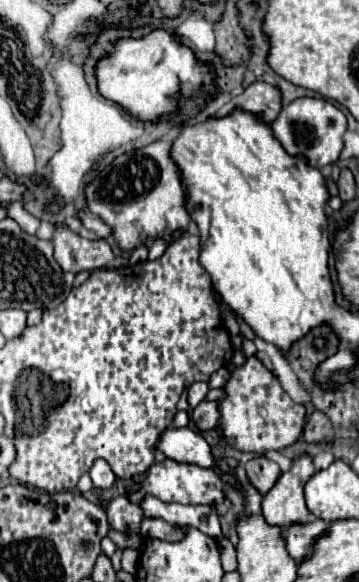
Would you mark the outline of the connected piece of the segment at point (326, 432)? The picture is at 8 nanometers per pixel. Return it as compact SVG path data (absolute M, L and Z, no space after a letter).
M314 411L312 417L308 419L306 427L304 427L304 433L302 433L304 441L306 443L332 443L334 439L334 431L332 431L332 423L330 419L320 413L320 411Z

